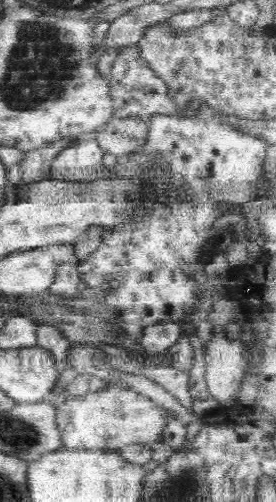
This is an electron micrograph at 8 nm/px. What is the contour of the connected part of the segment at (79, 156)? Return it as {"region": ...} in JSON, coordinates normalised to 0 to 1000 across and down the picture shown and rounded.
{"region":[[[344,273],[254,277],[188,317],[185,357],[297,363],[297,355],[341,355],[341,331],[366,327],[377,307]]]}

